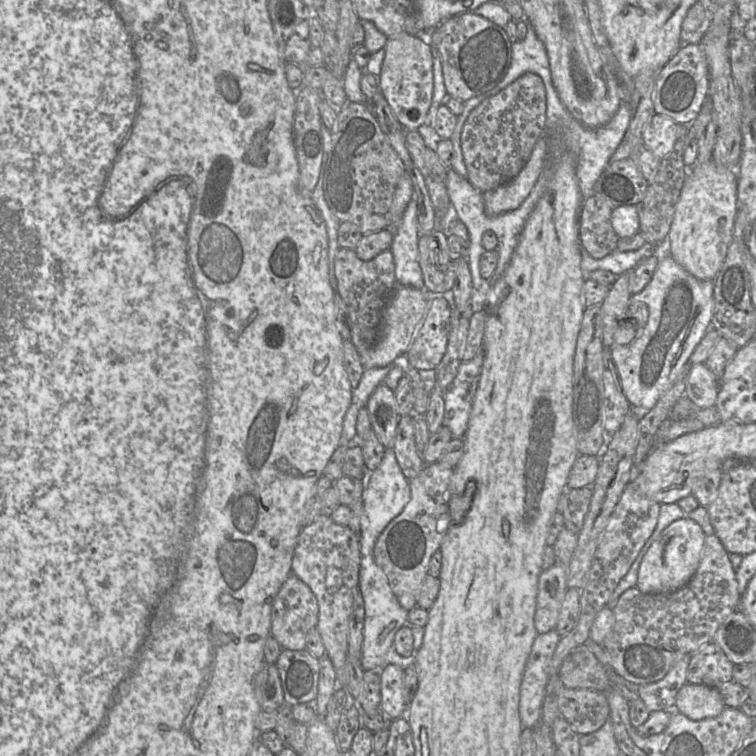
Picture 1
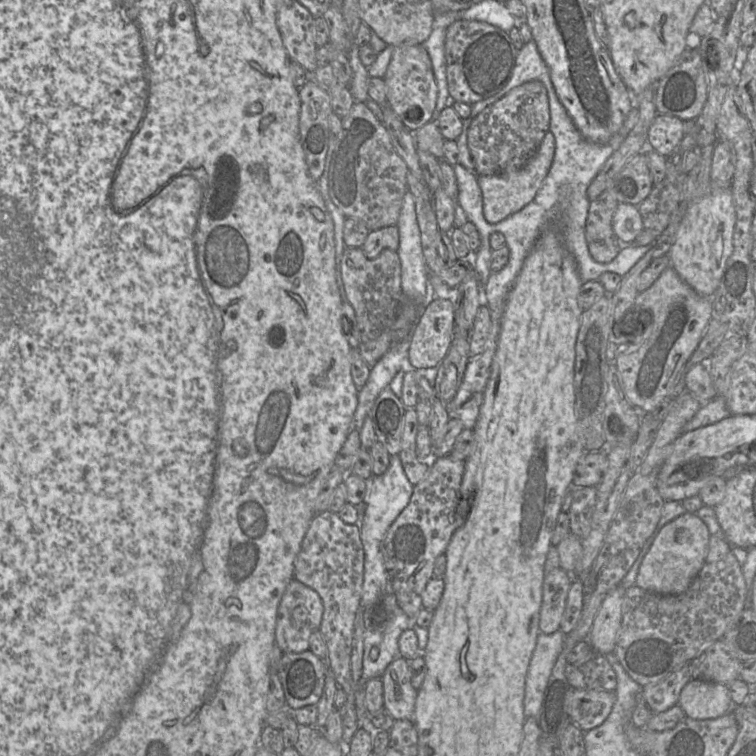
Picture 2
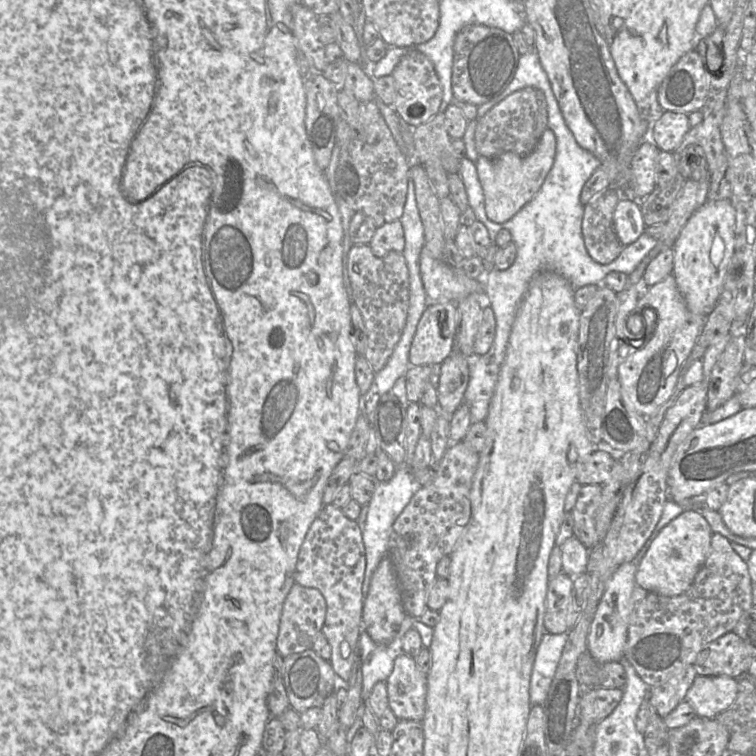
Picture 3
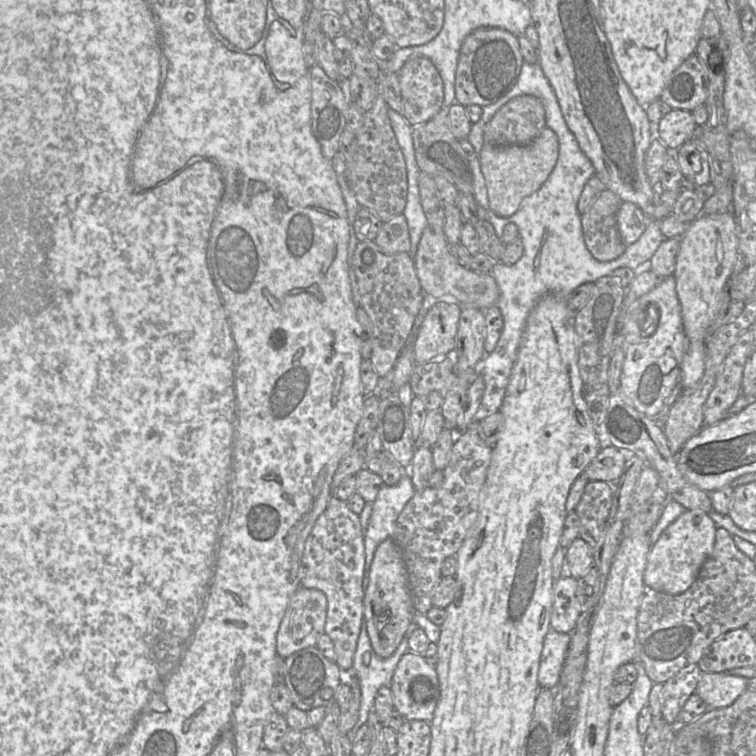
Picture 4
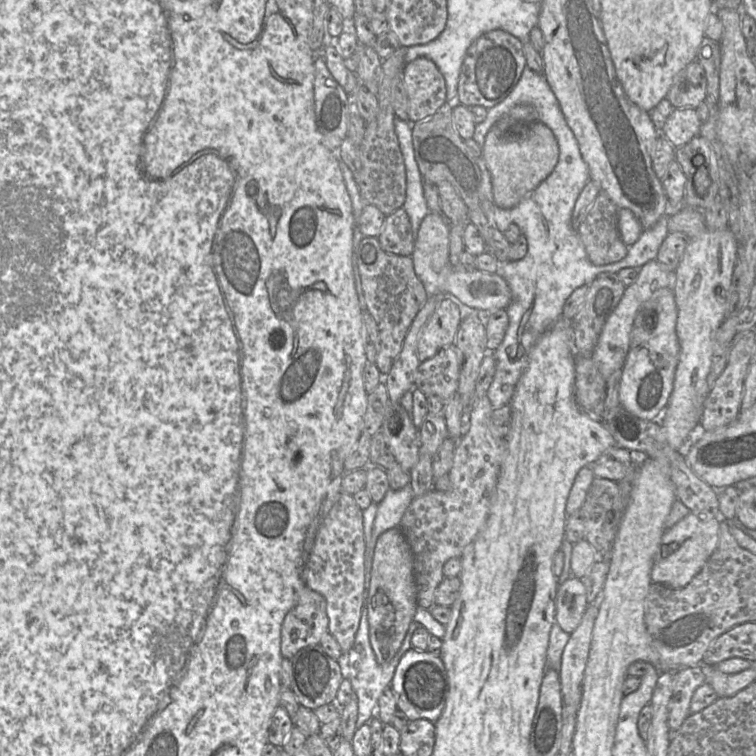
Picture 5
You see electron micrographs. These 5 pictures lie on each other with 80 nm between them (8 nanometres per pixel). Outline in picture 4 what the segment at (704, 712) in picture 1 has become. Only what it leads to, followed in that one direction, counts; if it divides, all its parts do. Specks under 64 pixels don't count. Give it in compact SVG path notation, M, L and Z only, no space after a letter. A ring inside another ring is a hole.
M726 672L703 673L695 693L707 704L708 709L730 706L745 690L747 680Z

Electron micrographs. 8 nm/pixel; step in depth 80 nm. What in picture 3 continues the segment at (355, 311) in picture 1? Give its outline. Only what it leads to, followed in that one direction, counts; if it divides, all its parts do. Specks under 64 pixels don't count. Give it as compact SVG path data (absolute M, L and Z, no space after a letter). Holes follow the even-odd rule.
M369 244L353 245L348 253L348 276L353 300L359 308L367 344L364 357L376 373L387 363L406 325L409 308L409 272L402 252L389 251L383 257L373 254Z

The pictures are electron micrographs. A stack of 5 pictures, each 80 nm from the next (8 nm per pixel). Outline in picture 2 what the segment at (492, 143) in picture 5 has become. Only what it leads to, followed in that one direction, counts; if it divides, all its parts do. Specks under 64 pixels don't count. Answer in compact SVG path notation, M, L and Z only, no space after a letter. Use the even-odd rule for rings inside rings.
M548 131L543 137L535 154L522 168L514 172L478 176L478 184L483 196L483 214L489 223L498 223L506 219L521 210L534 199L536 192L551 167L554 152L555 139L553 134Z

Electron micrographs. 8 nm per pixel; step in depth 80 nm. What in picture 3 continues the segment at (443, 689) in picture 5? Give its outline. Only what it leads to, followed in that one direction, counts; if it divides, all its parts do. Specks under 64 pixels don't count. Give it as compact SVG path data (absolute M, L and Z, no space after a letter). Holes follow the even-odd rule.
M402 654L394 661L394 668L386 680L389 708L399 720L422 722L425 714L427 675L417 666L414 658Z

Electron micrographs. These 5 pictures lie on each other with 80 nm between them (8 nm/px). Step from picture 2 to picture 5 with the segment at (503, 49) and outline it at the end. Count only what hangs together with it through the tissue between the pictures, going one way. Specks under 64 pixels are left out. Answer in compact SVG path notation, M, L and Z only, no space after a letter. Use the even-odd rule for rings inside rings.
M504 30L487 32L468 47L461 66L458 98L461 104L491 108L502 102L519 81L527 66L523 43Z

